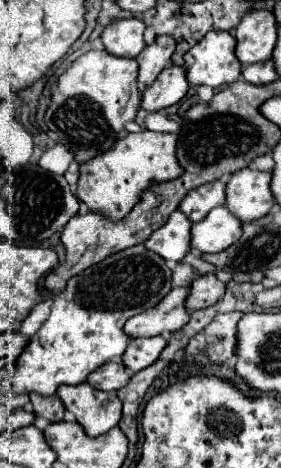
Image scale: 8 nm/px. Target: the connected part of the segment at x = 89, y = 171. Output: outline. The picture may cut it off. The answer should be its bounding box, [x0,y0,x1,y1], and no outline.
[76,129,184,221]

